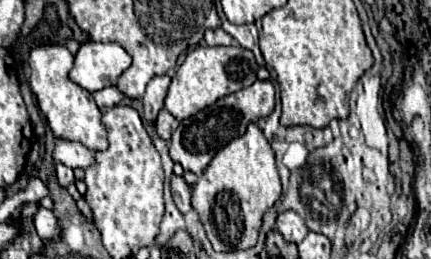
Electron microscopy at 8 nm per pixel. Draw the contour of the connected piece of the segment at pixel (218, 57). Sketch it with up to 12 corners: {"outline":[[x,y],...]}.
{"outline":[[240,45],[196,47],[164,107],[178,119],[256,81]]}

